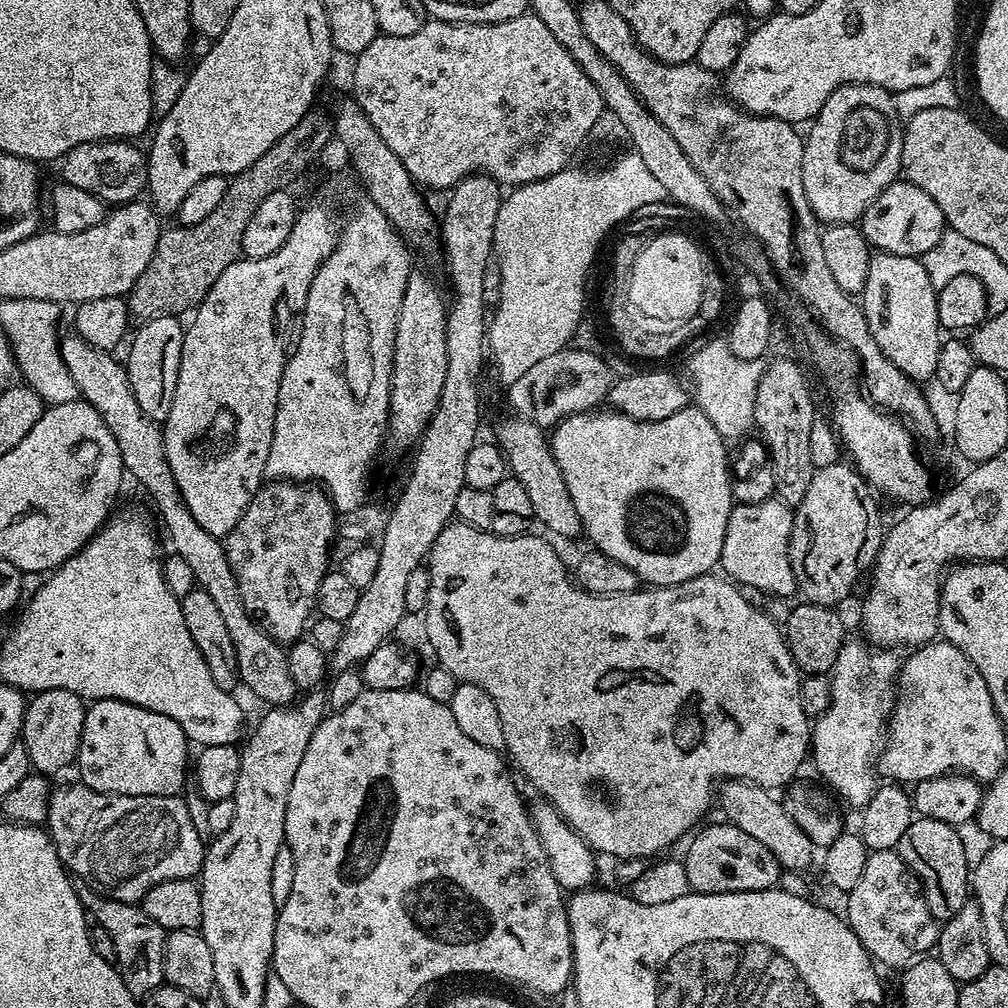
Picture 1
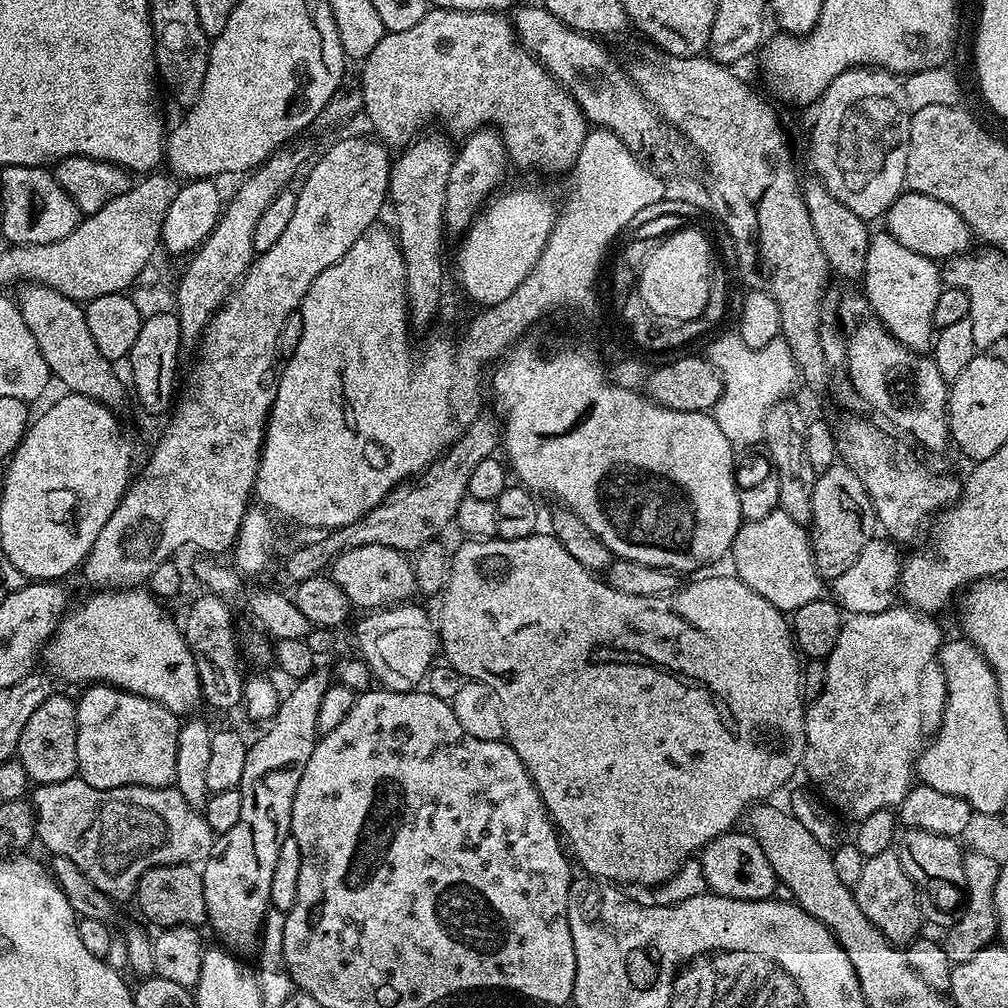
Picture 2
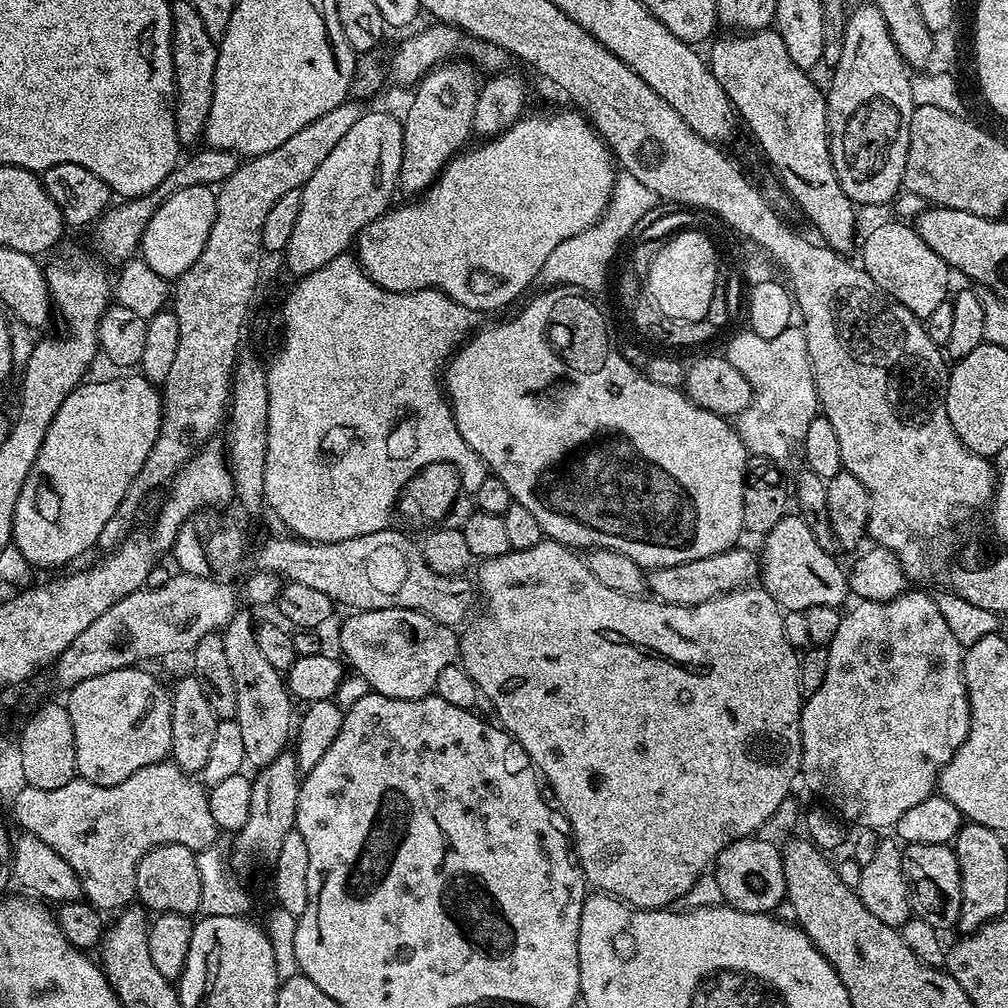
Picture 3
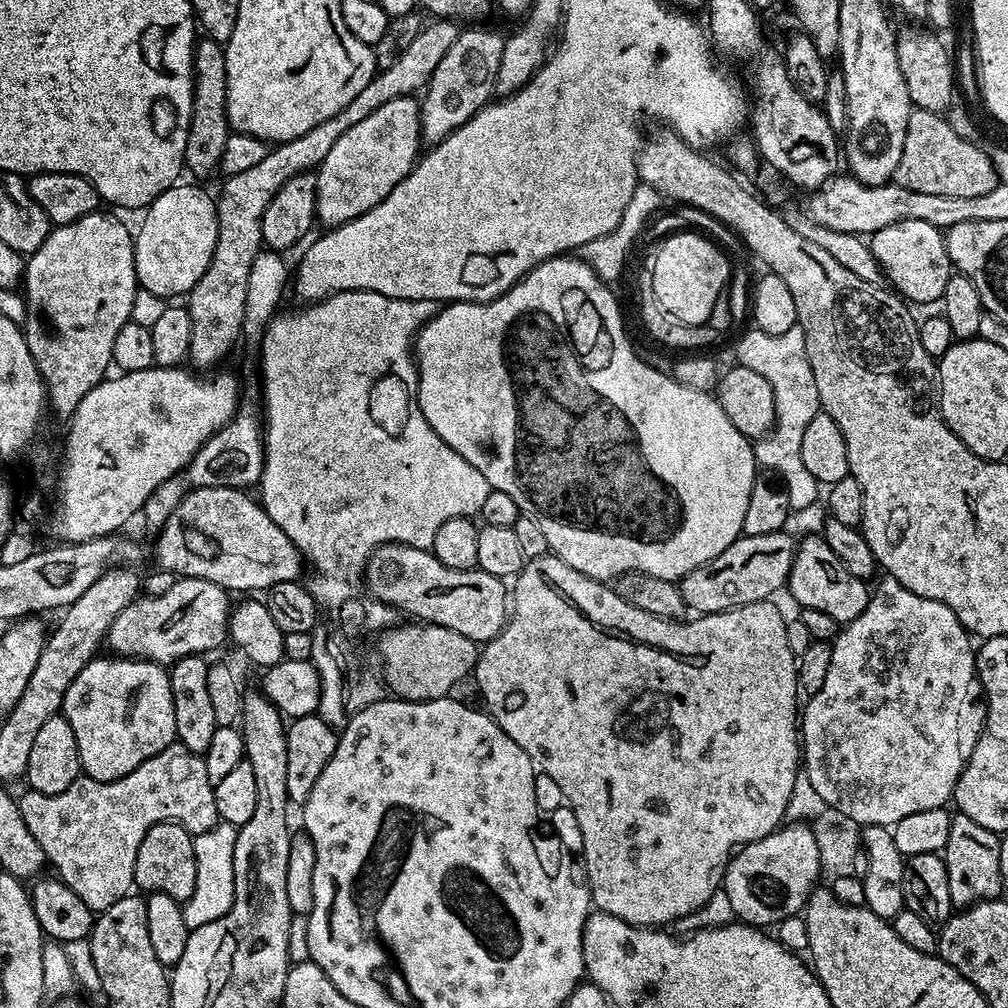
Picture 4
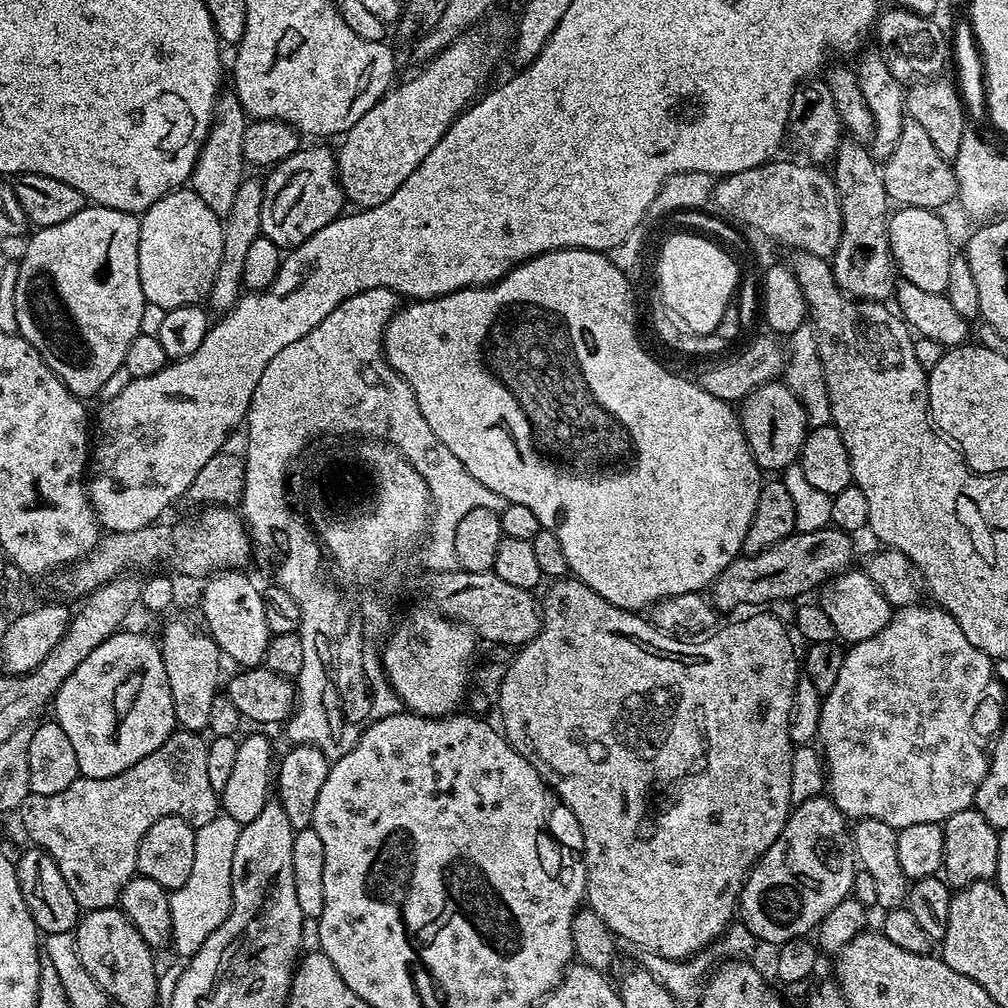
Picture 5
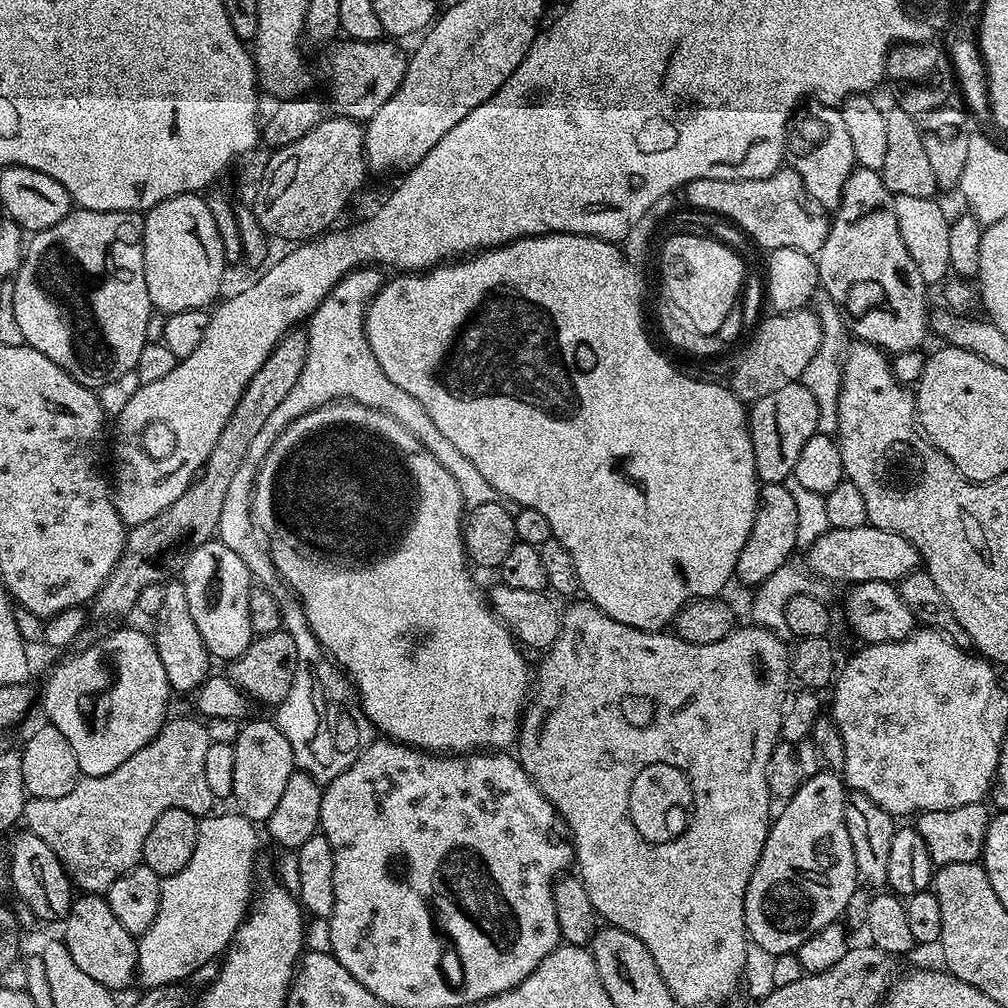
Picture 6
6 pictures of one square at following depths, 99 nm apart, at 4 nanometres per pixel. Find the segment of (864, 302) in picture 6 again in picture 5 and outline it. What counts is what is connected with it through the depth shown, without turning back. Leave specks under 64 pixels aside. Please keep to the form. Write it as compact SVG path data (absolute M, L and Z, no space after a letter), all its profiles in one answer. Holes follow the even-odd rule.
M851 137L841 139L832 160L832 177L840 202L840 242L830 263L836 284L856 300L882 302L895 289L896 267L888 242L890 201L885 192L883 173L871 151Z

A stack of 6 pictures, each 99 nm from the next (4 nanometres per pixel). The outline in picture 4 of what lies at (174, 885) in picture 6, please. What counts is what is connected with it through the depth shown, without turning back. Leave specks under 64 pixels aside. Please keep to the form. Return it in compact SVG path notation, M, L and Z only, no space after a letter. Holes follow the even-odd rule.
M218 822L210 830L197 832L192 837L196 877L194 894L183 901L184 921L189 930L201 928L218 918L222 918L232 908L234 902L234 842L237 825Z

